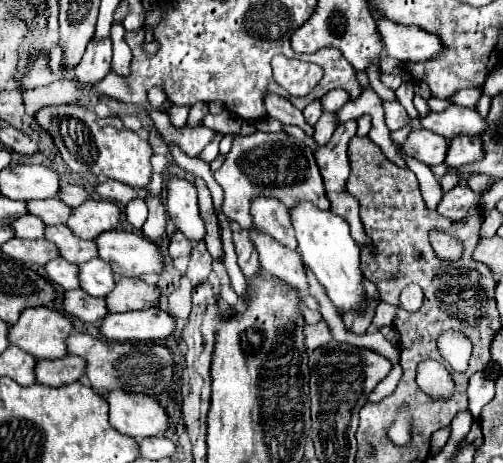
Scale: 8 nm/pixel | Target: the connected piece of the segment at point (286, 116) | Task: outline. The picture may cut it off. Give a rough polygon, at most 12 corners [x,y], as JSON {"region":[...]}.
{"region":[[273,92],[265,96],[267,116],[301,126],[311,136],[303,112]]}

